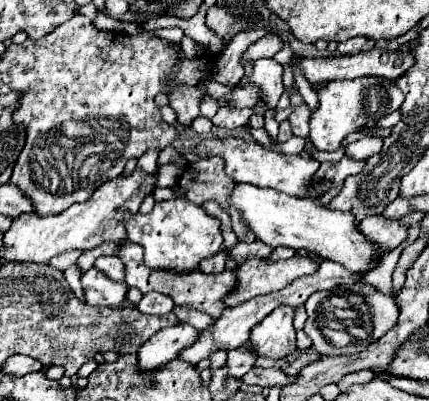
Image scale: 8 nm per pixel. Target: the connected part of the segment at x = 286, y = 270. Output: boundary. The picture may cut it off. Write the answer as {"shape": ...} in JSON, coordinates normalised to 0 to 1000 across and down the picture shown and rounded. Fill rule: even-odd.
{"shape":[[[685,638],[676,648],[648,648],[648,653],[625,653],[620,643],[573,648],[550,673],[555,713],[527,743],[527,763],[541,768],[601,733],[657,723],[681,698],[732,683],[732,673],[741,673],[741,663],[746,663],[746,653],[713,643],[713,638]]]}

